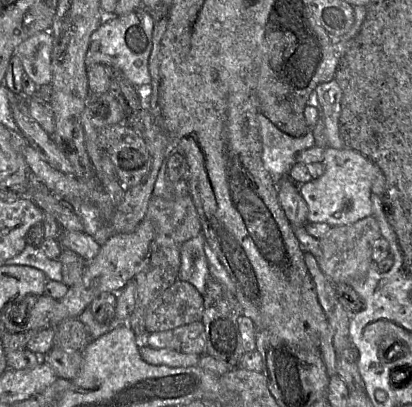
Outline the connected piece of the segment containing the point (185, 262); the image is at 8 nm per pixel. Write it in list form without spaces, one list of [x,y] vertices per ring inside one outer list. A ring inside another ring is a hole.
[[[200,233],[181,246],[178,272],[178,280],[190,283],[202,296],[211,278],[204,252],[205,243],[206,240]]]

